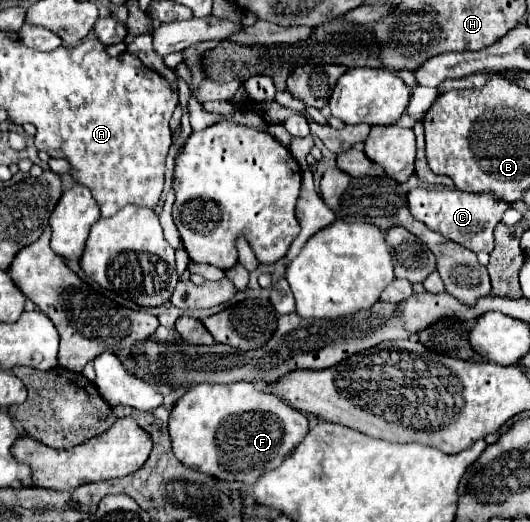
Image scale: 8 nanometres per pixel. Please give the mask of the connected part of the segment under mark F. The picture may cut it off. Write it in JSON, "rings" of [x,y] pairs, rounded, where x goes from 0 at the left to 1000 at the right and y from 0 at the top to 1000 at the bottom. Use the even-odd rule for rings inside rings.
{"rings":[[[468,730],[426,738],[370,734],[325,780],[317,822],[325,864],[351,895],[419,921],[475,929],[555,864],[581,830],[581,803],[525,761],[487,749]]]}

